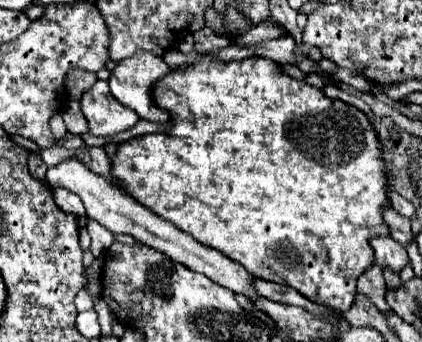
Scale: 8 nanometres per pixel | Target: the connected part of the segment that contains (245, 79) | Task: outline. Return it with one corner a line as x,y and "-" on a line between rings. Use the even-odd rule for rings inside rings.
204,57
202,61
190,65
184,73
172,71
168,77
164,77
164,81
160,81
160,87
156,87
156,103
172,113
172,129
168,133
154,133
126,141
118,145
118,151
112,157
112,175
124,183
126,193
130,193
144,207
152,209
152,213
172,221
180,231
190,233
202,245
208,245
224,253
232,261
240,263
248,273
254,273
258,279
290,285
324,307
348,311
356,299
358,277
374,265
374,249
370,247
370,239
390,235
390,229
384,223
384,207
390,205
390,175
386,173
382,143
368,115
340,99
328,99
320,89
304,81
284,75
278,63
264,57
248,57
244,61
230,63

